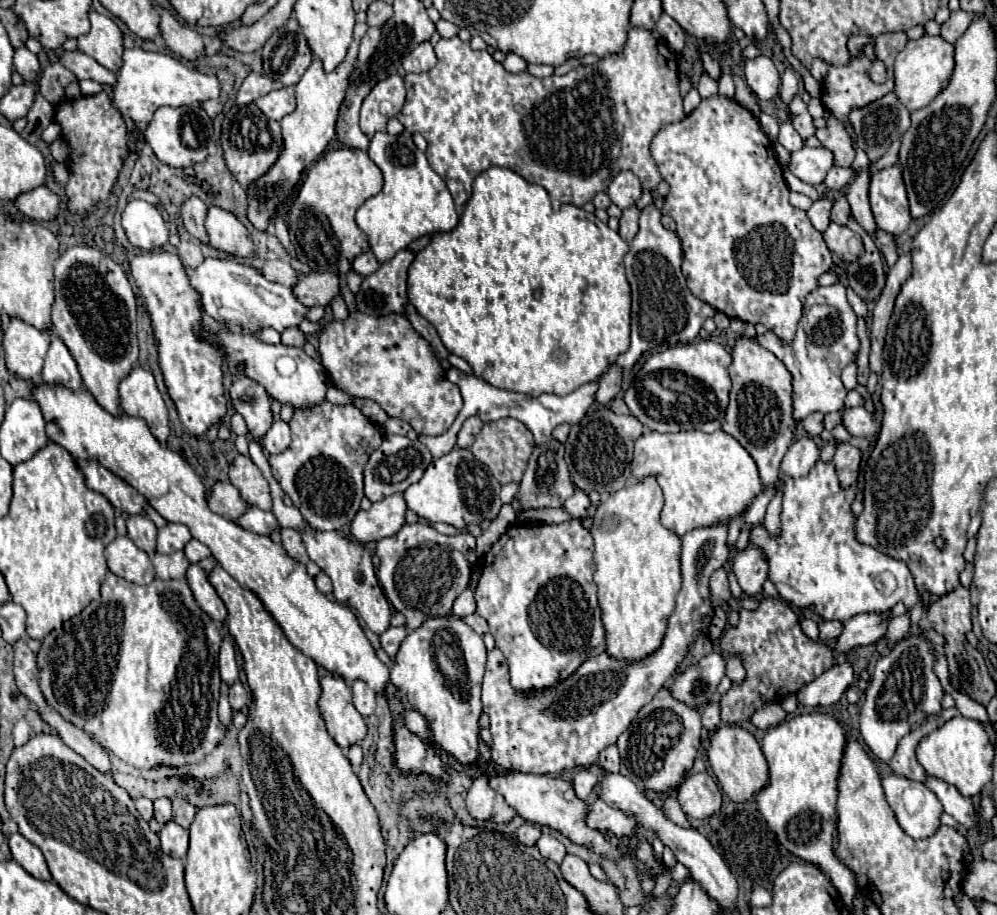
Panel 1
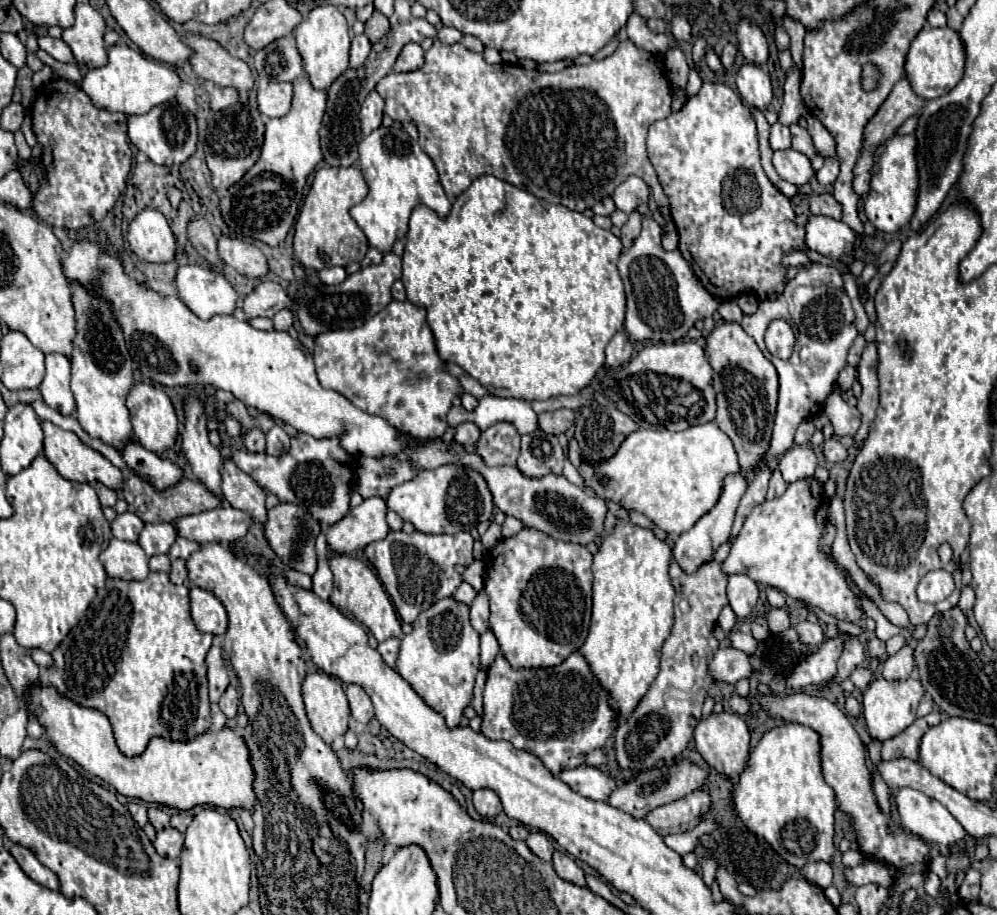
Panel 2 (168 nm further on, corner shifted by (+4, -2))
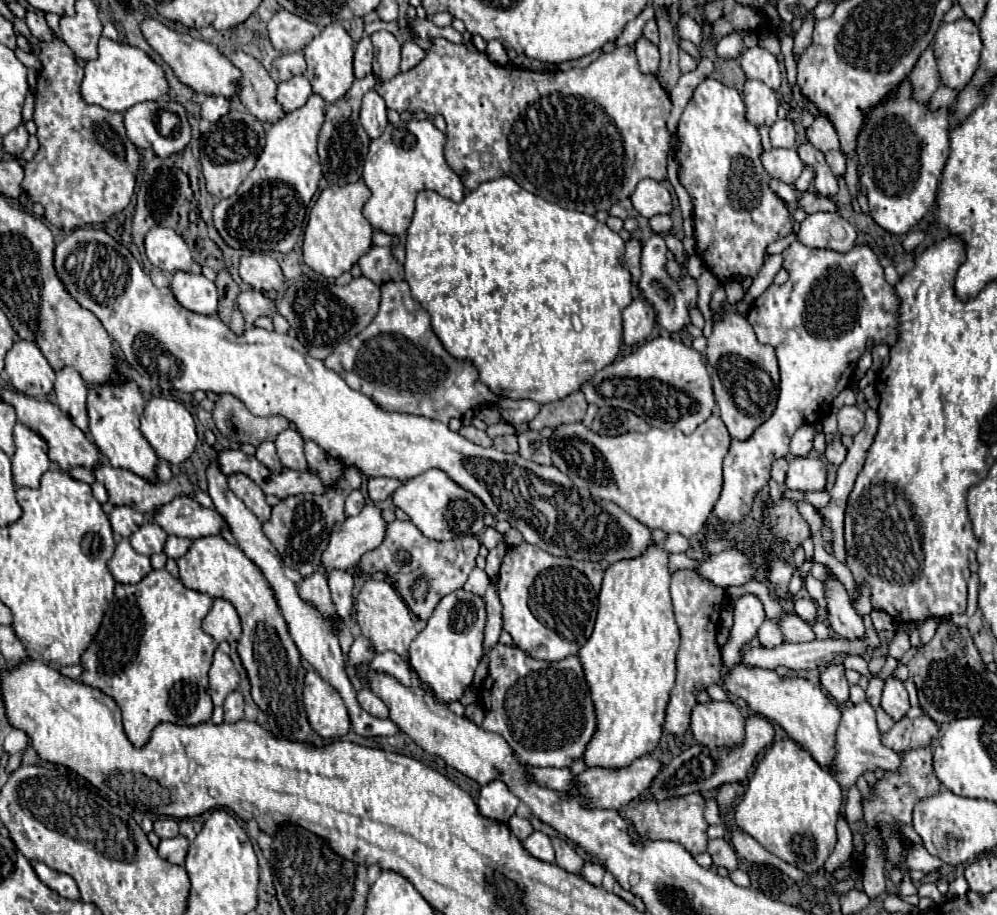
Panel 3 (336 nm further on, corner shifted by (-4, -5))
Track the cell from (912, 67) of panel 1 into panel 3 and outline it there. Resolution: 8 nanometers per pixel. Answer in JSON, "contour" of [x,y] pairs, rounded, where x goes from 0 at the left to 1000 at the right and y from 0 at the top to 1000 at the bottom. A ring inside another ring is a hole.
{"contour":[[[970,19],[946,25],[938,38],[936,54],[942,67],[944,93],[966,97],[974,89],[982,69],[982,32]]]}

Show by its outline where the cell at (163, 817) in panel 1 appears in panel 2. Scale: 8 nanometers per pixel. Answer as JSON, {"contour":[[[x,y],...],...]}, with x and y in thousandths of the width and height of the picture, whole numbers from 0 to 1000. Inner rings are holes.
{"contour":[[[149,881],[149,898],[155,907],[163,907],[170,903],[170,890],[159,881]]]}

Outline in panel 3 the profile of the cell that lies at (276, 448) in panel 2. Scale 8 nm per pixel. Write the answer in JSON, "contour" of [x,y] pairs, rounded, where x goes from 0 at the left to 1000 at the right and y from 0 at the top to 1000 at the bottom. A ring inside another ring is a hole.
{"contour":[[[286,469],[284,473],[280,473],[276,486],[278,486],[278,495],[280,495],[284,510],[288,513],[308,513],[310,510],[304,497],[304,478],[298,471]]]}

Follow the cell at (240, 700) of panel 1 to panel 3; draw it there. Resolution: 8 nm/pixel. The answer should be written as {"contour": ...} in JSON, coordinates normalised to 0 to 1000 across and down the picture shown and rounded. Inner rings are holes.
{"contour":[[[234,755],[232,760],[228,760],[224,775],[226,775],[226,790],[242,788],[244,786],[244,762],[242,762],[242,757]]]}

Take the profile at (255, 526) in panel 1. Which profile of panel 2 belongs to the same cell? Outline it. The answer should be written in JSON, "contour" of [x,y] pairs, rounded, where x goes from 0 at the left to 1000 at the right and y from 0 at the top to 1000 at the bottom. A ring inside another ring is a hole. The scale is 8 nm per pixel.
{"contour":[[[218,553],[214,557],[206,557],[200,562],[182,564],[174,570],[180,586],[196,590],[200,595],[230,595],[242,590],[252,573],[254,568],[246,560],[232,553]]]}

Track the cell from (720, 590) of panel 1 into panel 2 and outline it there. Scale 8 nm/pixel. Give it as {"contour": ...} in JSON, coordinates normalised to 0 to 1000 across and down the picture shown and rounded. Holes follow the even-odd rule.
{"contour":[[[713,612],[699,621],[695,627],[685,625],[679,614],[671,619],[673,638],[677,643],[677,682],[673,695],[665,704],[663,734],[653,748],[649,761],[643,765],[639,776],[619,793],[617,800],[617,826],[623,842],[645,844],[655,839],[661,831],[673,831],[681,826],[693,804],[695,796],[703,783],[705,765],[715,748],[711,737],[711,719],[721,708],[715,695],[719,673],[725,662],[729,662],[729,630],[723,625],[723,616]]]}

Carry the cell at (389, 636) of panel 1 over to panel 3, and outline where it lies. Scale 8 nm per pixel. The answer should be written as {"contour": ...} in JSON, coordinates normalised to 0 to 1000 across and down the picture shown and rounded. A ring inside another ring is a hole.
{"contour":[[[384,711],[378,714],[372,722],[372,731],[376,733],[384,733],[396,742],[400,742],[404,749],[412,749],[412,731],[410,727],[402,720],[400,714],[396,711]]]}

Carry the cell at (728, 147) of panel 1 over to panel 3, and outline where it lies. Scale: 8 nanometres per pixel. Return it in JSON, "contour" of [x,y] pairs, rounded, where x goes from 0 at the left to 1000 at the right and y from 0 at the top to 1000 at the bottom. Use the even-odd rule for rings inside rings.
{"contour":[[[707,86],[699,93],[691,115],[687,117],[677,148],[677,176],[683,202],[695,220],[695,248],[697,248],[697,279],[703,287],[727,311],[739,303],[757,305],[771,283],[767,272],[795,252],[795,239],[787,220],[771,204],[771,189],[763,178],[765,161],[757,137],[747,128],[747,113],[743,104],[717,86]]]}

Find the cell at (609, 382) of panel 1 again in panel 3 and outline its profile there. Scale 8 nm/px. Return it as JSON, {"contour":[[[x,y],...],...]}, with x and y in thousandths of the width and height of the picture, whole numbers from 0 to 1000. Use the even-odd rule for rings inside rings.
{"contour":[[[645,325],[635,327],[635,331],[625,340],[625,375],[637,379],[649,373],[657,357],[657,342]]]}

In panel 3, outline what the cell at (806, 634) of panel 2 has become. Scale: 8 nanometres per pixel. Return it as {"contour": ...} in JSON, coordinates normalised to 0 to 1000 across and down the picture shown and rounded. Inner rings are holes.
{"contour":[[[787,672],[781,679],[781,685],[783,685],[789,703],[805,703],[805,701],[815,701],[817,698],[817,692],[815,692],[813,683],[799,672]]]}

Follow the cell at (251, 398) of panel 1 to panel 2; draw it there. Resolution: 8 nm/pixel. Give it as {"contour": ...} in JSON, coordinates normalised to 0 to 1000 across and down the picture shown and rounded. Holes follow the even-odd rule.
{"contour":[[[252,470],[248,477],[246,477],[246,487],[250,494],[266,494],[266,474],[262,470]]]}

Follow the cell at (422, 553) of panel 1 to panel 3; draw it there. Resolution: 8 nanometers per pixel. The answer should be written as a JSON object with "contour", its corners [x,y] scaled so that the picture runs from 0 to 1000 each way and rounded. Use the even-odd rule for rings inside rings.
{"contour":[[[396,567],[394,572],[388,574],[386,591],[378,600],[366,604],[362,609],[360,620],[364,626],[370,626],[370,628],[378,624],[388,626],[394,635],[394,642],[404,652],[412,670],[428,679],[444,650],[464,644],[470,626],[476,622],[478,607],[480,607],[478,587],[434,591],[434,589],[428,589],[412,569]]]}

